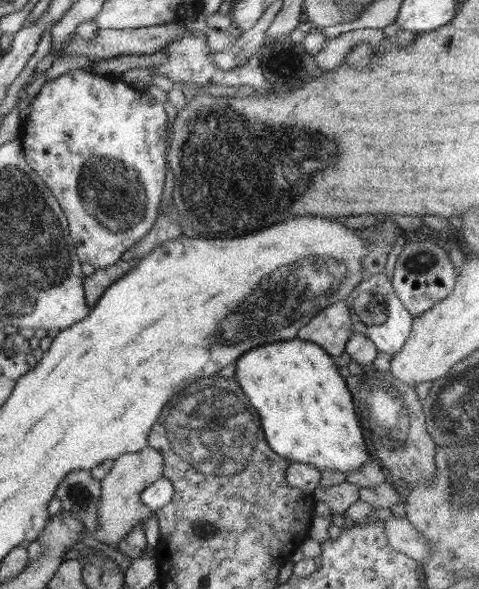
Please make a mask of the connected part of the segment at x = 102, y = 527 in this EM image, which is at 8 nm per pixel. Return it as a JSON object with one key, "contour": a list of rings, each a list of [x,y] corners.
{"contour":[[[150,445],[136,453],[119,455],[113,460],[111,470],[101,481],[99,526],[92,531],[98,541],[114,547],[136,524],[144,524],[154,515],[154,510],[142,503],[141,493],[163,476],[164,462],[161,451]]]}

